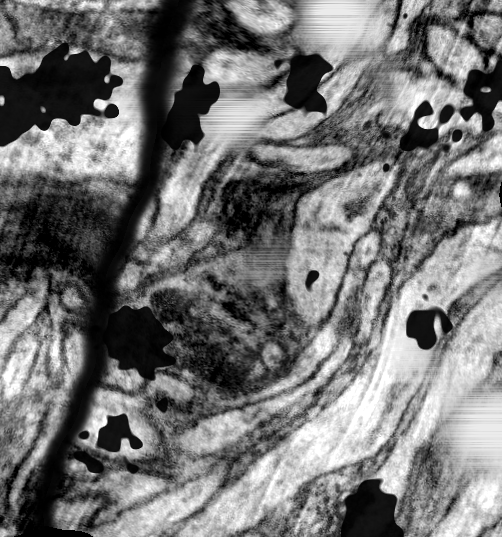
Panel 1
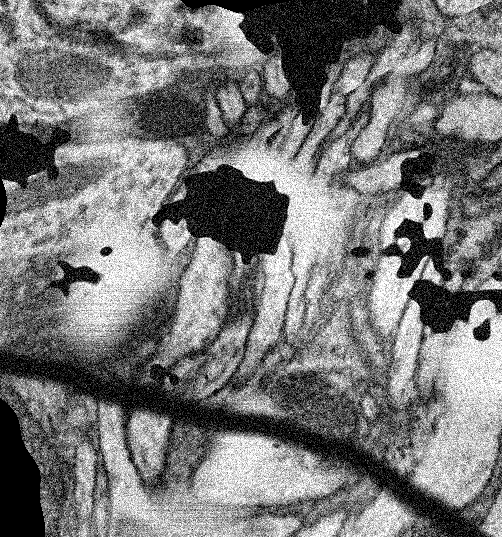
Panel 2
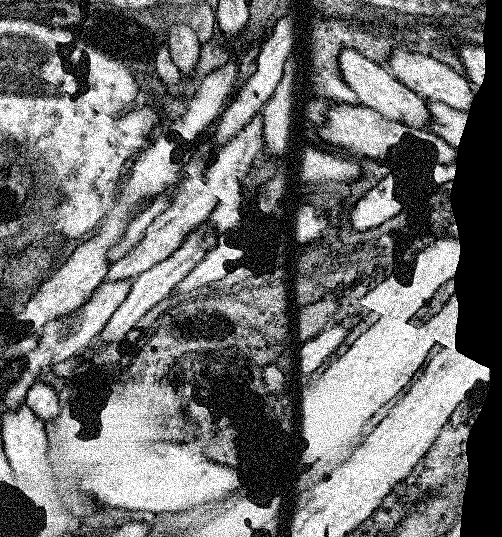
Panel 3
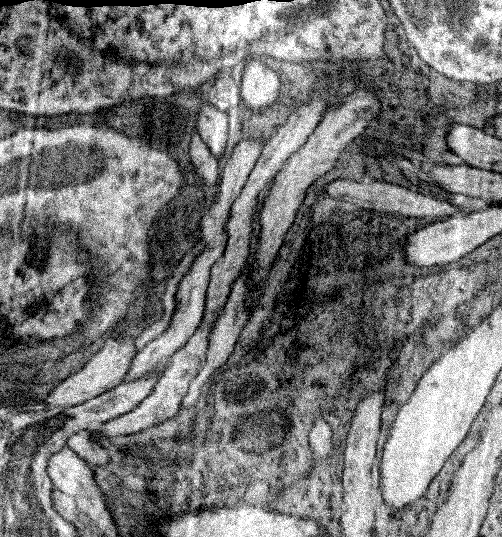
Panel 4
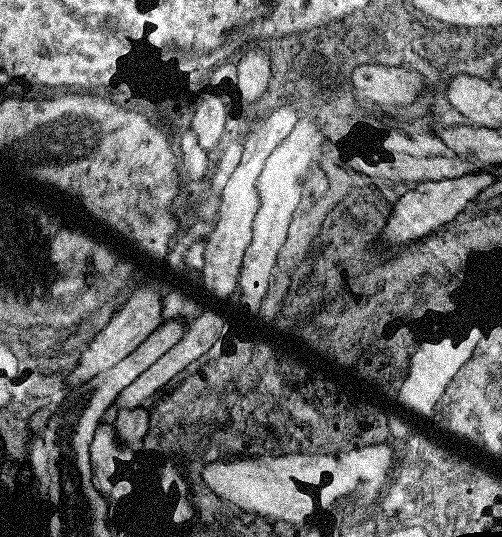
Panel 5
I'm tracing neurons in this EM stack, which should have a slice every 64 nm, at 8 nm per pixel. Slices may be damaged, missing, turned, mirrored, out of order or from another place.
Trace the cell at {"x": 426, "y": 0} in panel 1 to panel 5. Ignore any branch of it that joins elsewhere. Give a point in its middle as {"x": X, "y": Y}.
{"x": 289, "y": 162}

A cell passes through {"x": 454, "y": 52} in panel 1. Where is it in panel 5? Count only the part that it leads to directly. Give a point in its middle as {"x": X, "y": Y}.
{"x": 491, "y": 107}

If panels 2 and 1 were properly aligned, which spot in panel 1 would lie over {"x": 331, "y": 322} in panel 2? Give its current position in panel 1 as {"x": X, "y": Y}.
{"x": 239, "y": 260}

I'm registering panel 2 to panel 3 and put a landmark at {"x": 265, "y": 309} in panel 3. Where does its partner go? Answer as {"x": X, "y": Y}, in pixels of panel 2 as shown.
{"x": 348, "y": 343}

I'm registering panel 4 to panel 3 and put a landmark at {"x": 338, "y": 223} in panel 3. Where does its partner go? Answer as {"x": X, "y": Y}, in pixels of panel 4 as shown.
{"x": 407, "y": 249}

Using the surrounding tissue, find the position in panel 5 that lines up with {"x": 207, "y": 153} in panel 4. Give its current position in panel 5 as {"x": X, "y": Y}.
{"x": 196, "y": 139}

